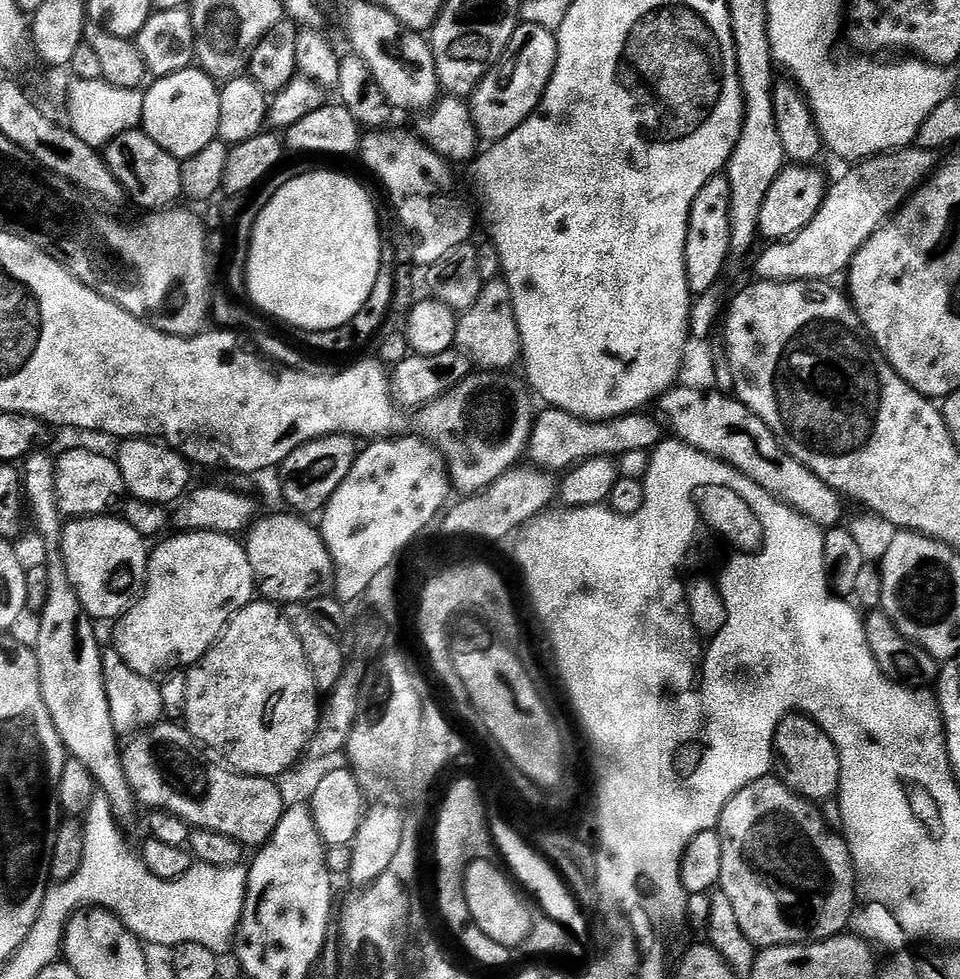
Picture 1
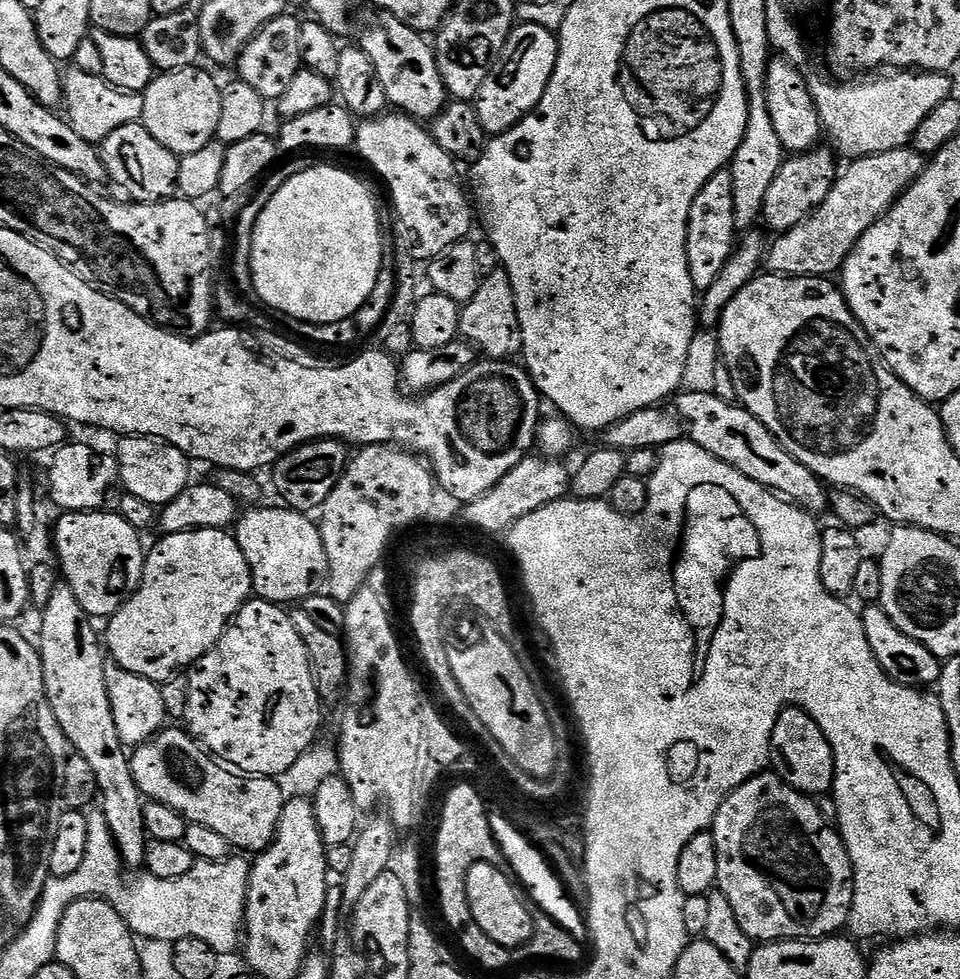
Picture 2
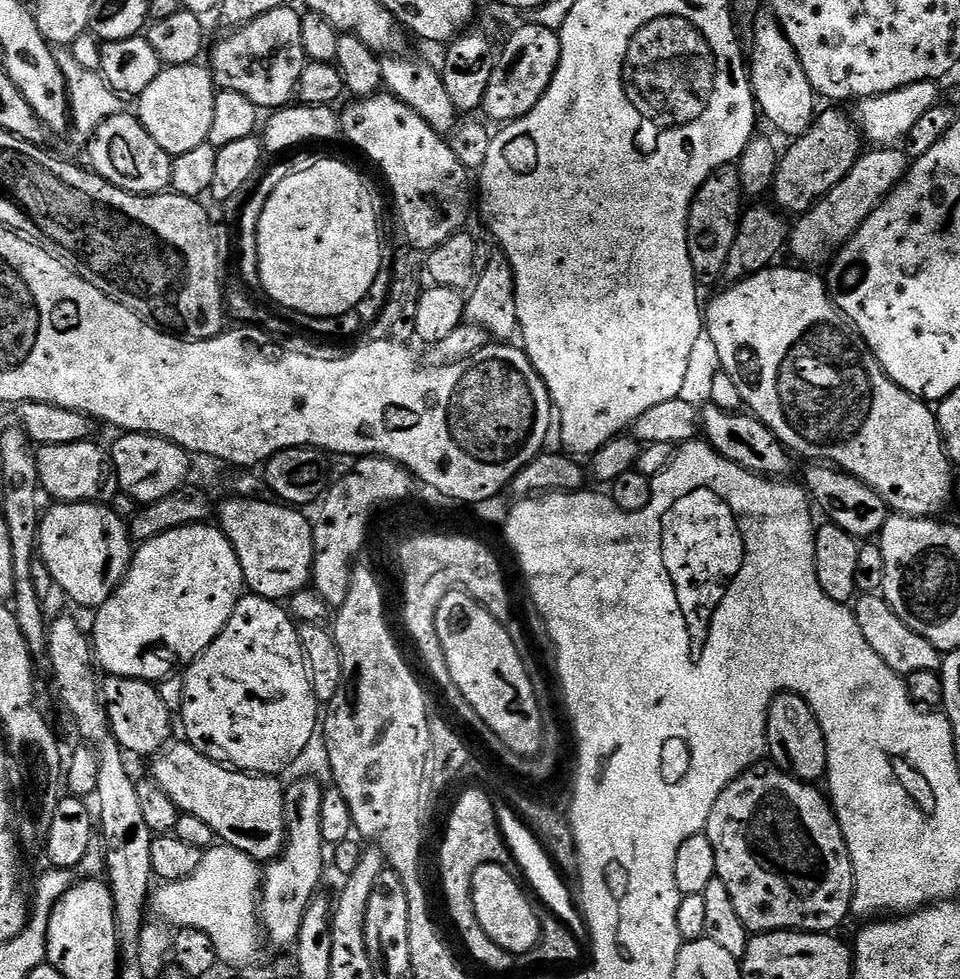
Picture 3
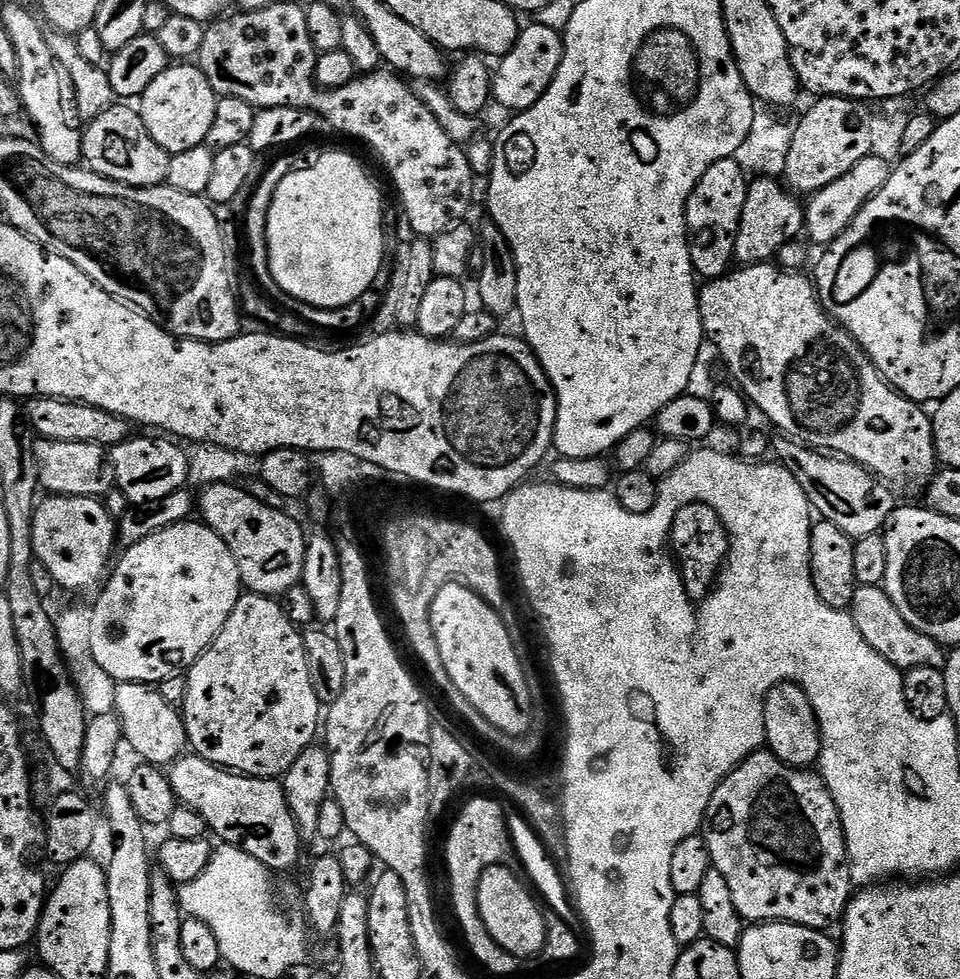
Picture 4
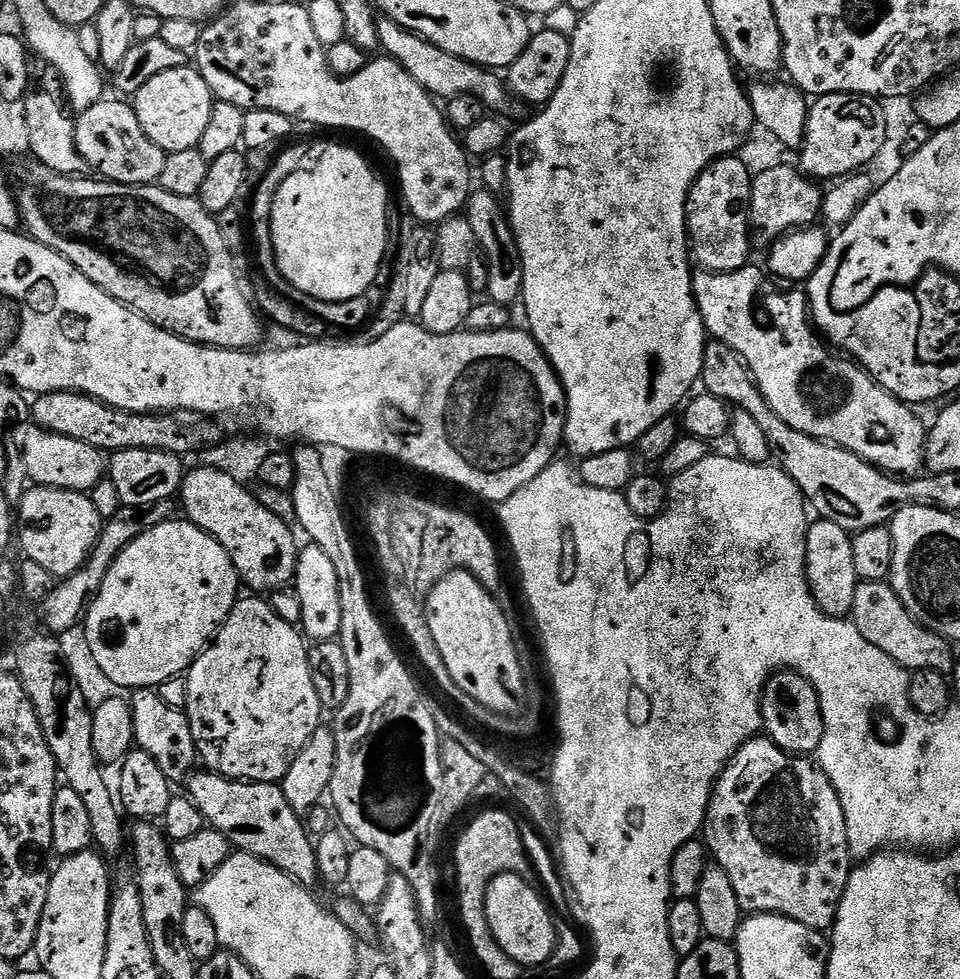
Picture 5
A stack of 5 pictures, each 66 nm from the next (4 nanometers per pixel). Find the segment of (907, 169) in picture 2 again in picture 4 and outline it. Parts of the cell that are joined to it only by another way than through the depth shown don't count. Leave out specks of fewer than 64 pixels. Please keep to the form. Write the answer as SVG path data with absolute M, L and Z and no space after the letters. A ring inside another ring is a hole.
M873 154L862 158L862 162L858 162L850 174L842 174L838 182L830 182L830 186L822 191L811 193L809 200L812 201L806 204L806 236L819 246L832 244L854 222L862 206L866 206L866 202L870 202L870 198L874 198L882 186L886 186L892 170L891 163L887 164L879 154Z

